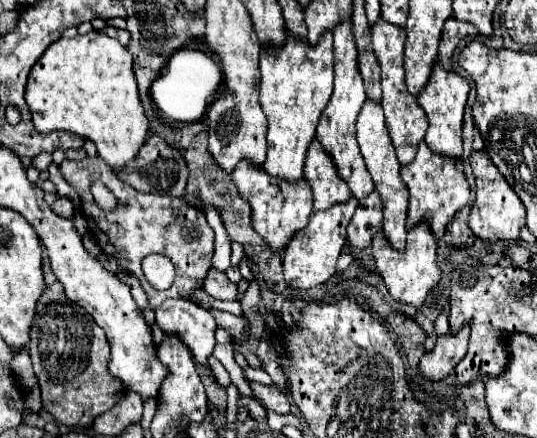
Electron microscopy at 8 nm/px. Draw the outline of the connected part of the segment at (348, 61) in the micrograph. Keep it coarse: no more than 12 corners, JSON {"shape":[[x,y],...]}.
{"shape":[[352,23],[334,29],[334,93],[316,137],[356,199],[374,191],[356,145],[366,101]]}

